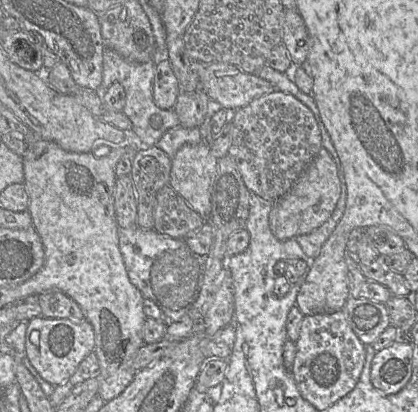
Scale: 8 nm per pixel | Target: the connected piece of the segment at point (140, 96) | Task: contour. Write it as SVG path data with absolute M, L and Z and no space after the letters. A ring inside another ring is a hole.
M107 45L103 51L102 87L109 88L113 83L119 83L126 95L125 106L122 110L132 123L132 132L141 142L130 148L137 150L154 146L169 129L180 125L174 109L163 110L157 107L153 99L152 83L155 74L155 63L135 63L126 60Z

